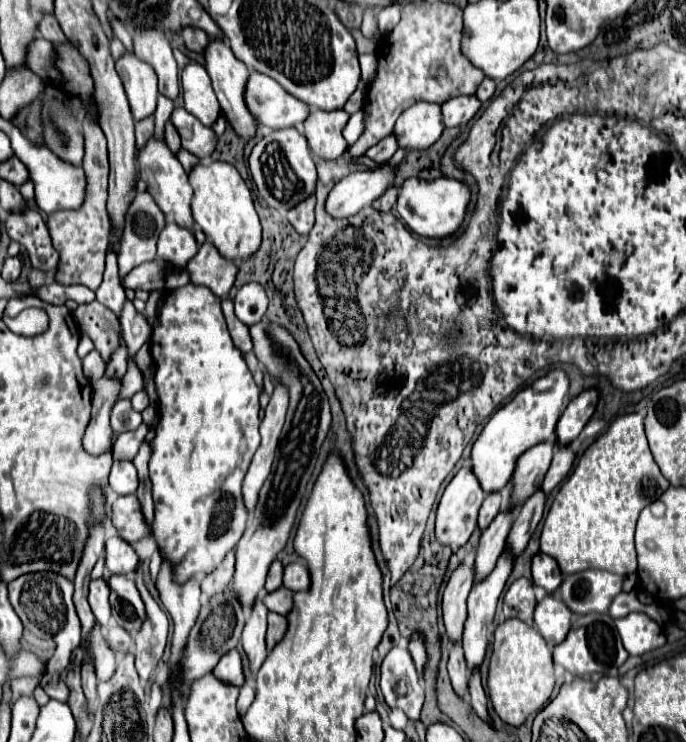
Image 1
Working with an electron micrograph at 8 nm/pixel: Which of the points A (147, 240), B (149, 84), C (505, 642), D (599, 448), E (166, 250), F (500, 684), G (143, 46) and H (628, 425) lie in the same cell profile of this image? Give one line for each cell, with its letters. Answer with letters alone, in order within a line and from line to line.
A
B
C F
D H
E
G

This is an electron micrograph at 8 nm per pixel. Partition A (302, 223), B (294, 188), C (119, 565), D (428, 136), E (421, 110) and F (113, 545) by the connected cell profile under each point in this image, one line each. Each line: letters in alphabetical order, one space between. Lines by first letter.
A
B
C F
D E

